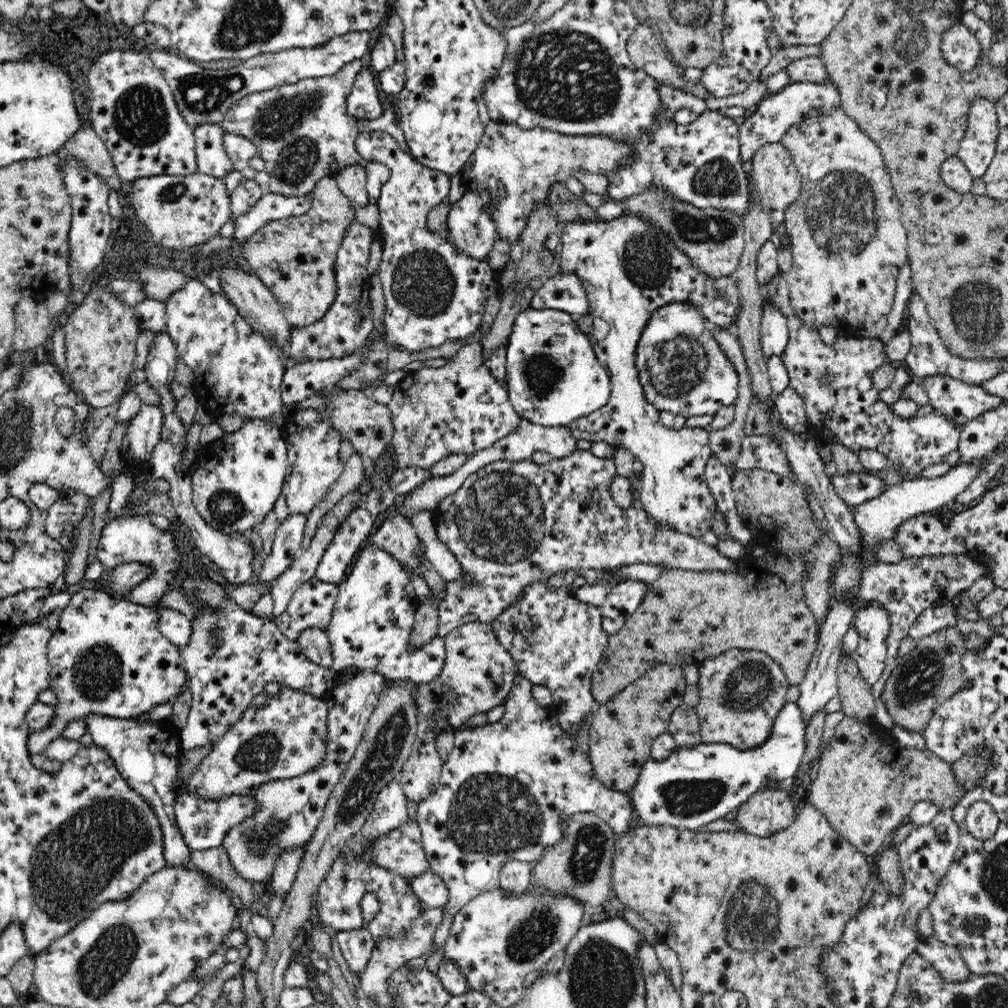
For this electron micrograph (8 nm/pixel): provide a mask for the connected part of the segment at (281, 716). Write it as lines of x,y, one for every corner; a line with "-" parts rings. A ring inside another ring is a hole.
283,687
279,697
270,698
265,692
254,696
250,708
246,709
244,716
234,724
221,739
212,746
197,766
194,775
183,787
188,794
197,796
202,800
226,800
230,796
245,793
254,785
280,779
290,779
294,776
304,775
312,768
318,768
325,755
324,743
327,733
327,702
324,698
310,696
305,692
294,692
291,688

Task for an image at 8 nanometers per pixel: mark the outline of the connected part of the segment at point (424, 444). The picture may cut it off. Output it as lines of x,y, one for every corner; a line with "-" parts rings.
479,343
462,347
445,366
425,367
411,371
397,385
388,404
394,417
394,438
385,456
395,470
408,465
427,468
437,463
443,456
452,453
466,453
472,456
476,451
488,448
495,440
500,440
517,427
521,416
510,404
504,384
494,380
487,364
481,358

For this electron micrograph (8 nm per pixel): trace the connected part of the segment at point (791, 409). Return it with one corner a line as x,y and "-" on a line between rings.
788,385
779,395
775,395
776,409
780,417
794,432
804,433
808,429
808,415
804,399

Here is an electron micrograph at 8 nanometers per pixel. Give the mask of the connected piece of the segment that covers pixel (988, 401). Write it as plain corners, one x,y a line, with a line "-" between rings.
944,374
925,376
916,381
923,386
929,404
959,425
999,405
1002,400
999,396
988,394
982,385
966,383

